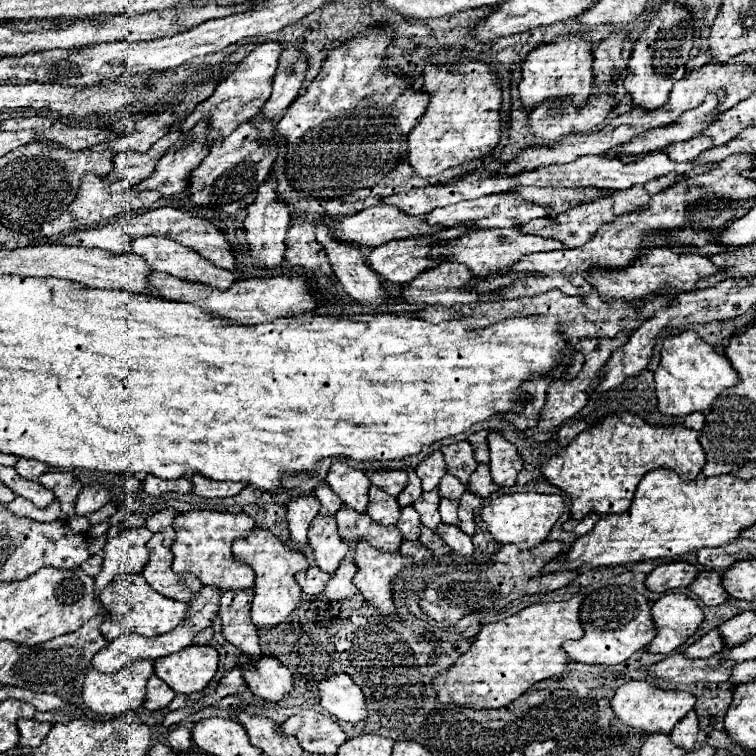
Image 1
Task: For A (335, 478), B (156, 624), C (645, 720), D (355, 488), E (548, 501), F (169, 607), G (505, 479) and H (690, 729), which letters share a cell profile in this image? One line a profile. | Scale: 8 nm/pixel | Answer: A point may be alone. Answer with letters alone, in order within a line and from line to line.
A D
B F
C
E
G
H

